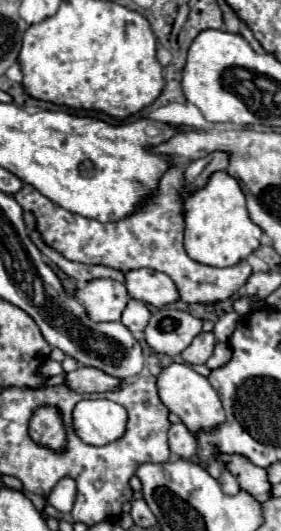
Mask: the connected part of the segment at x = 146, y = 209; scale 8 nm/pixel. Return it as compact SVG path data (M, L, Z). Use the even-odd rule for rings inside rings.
M172 159L170 167L160 177L158 189L140 203L140 207L114 223L100 223L94 219L86 219L74 215L42 193L38 193L32 185L24 185L16 197L18 205L24 211L34 213L36 229L44 237L44 241L64 255L70 261L78 261L84 265L106 265L112 269L128 271L148 267L154 271L166 273L174 285L178 287L180 299L186 303L216 303L228 299L230 295L238 293L238 289L252 273L252 267L246 261L240 261L232 267L210 267L192 261L184 247L182 247L182 233L184 233L184 211L182 211L182 191L184 191L184 167Z

